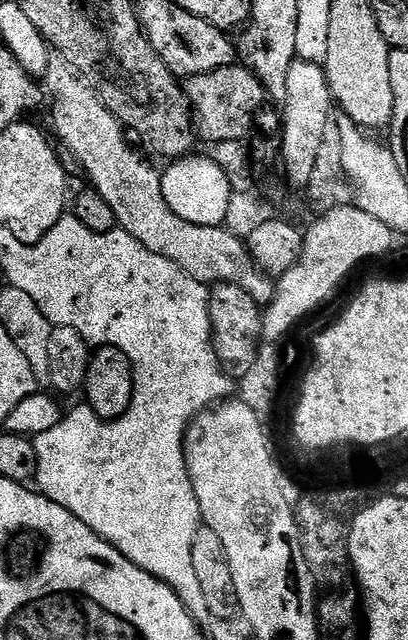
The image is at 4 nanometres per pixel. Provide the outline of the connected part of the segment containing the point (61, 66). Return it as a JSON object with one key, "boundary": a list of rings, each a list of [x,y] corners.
{"boundary":[[[50,55],[47,74],[43,78],[43,88],[51,104],[53,100],[53,128],[57,131],[58,138],[65,143],[66,150],[77,159],[78,166],[85,171],[85,176],[89,179],[86,181],[96,192],[103,194],[107,206],[111,206],[111,211],[115,213],[117,219],[118,229],[131,234],[132,238],[141,242],[147,249],[154,251],[155,254],[175,262],[175,265],[181,267],[186,274],[198,280],[200,284],[212,286],[219,283],[234,283],[235,286],[241,286],[243,290],[251,294],[260,306],[269,305],[275,291],[274,277],[265,273],[253,261],[248,243],[242,237],[229,232],[225,226],[215,228],[195,226],[191,222],[179,218],[179,214],[175,214],[175,210],[171,210],[171,206],[167,206],[167,198],[163,198],[161,172],[153,169],[148,164],[150,161],[140,151],[137,153],[129,145],[130,137],[123,125],[115,118],[115,114],[111,114],[111,110],[107,110],[107,106],[103,106],[103,102],[98,98],[92,84],[77,73],[62,56]]]}

